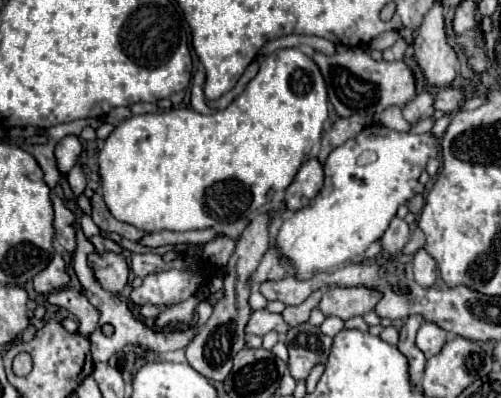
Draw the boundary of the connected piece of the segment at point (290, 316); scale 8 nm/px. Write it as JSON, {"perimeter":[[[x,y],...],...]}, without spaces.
{"perimeter":[[[316,291],[316,293],[310,295],[304,303],[294,305],[294,307],[286,307],[284,313],[282,313],[284,321],[286,321],[290,327],[296,327],[298,323],[306,323],[308,317],[310,317],[310,311],[312,311],[314,307],[318,307],[318,303],[320,303],[320,295],[322,295],[322,293]]]}

